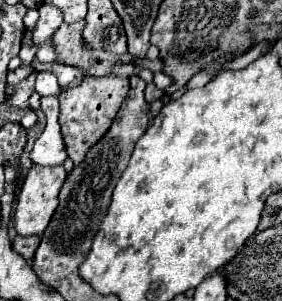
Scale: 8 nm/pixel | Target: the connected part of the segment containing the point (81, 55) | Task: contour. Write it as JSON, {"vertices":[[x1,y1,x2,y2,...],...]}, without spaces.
{"vertices":[[85,19,77,23,63,23,53,39,53,45,57,51,56,63,75,65,91,73,93,77,103,77,111,71,111,65,115,61,131,61,129,52,125,55,114,54,110,51,91,49,83,39]]}

